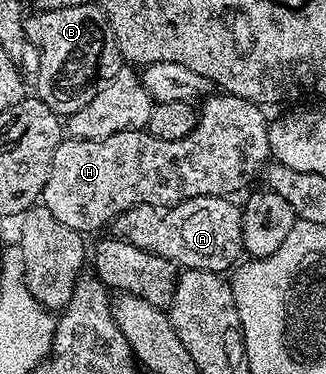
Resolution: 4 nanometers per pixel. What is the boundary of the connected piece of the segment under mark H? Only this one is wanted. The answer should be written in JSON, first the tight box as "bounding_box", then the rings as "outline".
{"bounding_box":[42,92,270,236],"outline":[[[216,92],[203,99],[202,105],[198,110],[199,118],[196,127],[182,140],[158,140],[153,134],[148,133],[147,129],[118,132],[114,136],[106,136],[97,142],[94,140],[65,137],[58,144],[58,148],[54,148],[54,160],[50,160],[50,176],[46,176],[42,204],[46,208],[50,208],[50,212],[54,217],[62,224],[66,224],[66,228],[74,228],[78,233],[88,236],[91,235],[91,230],[100,230],[104,225],[105,229],[109,224],[116,221],[117,216],[124,214],[127,210],[135,206],[173,206],[174,204],[185,202],[198,196],[214,196],[215,198],[236,196],[236,193],[243,186],[249,185],[248,187],[251,187],[253,185],[251,182],[255,178],[258,178],[258,175],[265,169],[266,163],[270,158],[270,151],[268,149],[268,127],[270,122],[267,117],[264,119],[264,114],[260,110],[263,109],[257,103],[248,102],[245,98],[239,98],[233,94]]]}

